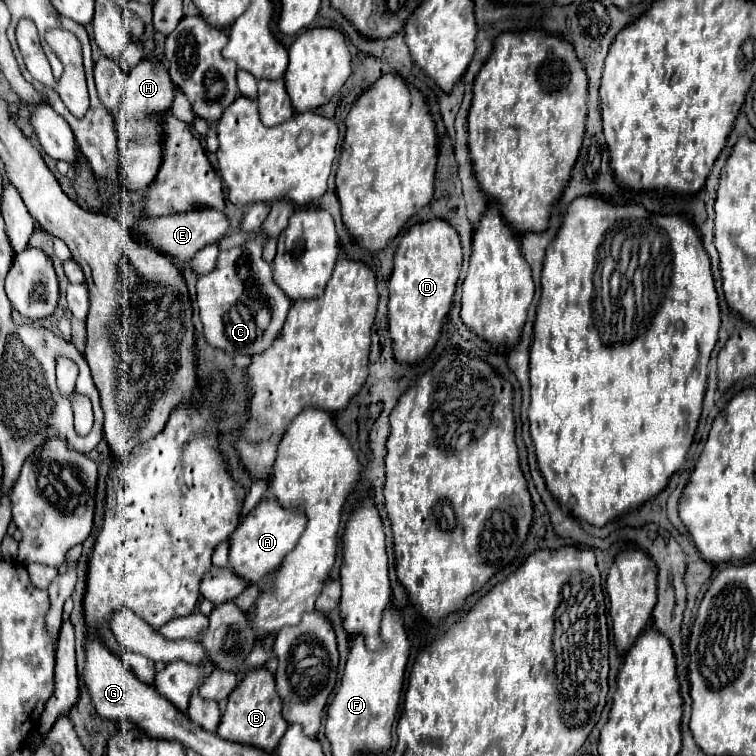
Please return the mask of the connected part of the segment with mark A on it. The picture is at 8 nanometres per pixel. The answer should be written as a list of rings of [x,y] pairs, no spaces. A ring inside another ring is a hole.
[[[263,499],[251,513],[247,513],[229,537],[229,567],[249,583],[257,583],[263,575],[275,571],[281,559],[297,545],[299,535],[305,531],[305,513],[301,507],[283,507],[277,501]]]

